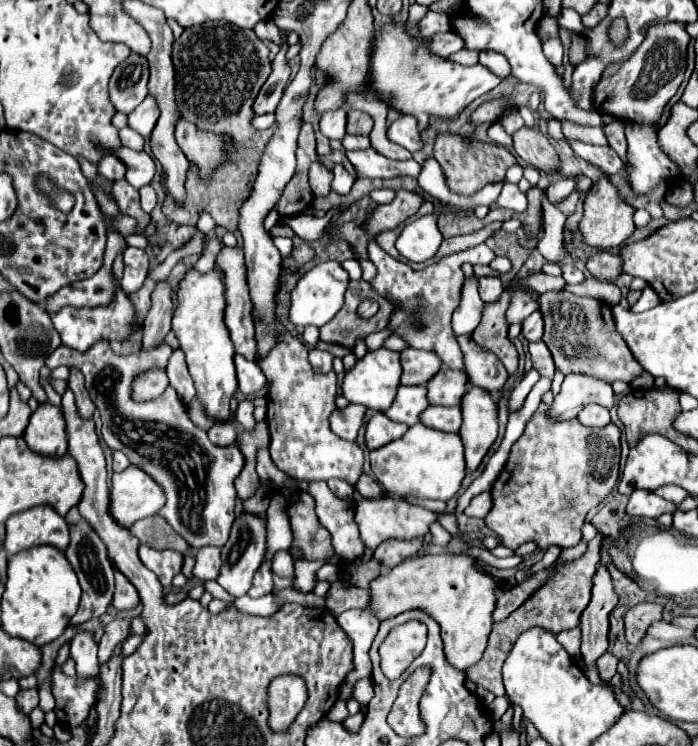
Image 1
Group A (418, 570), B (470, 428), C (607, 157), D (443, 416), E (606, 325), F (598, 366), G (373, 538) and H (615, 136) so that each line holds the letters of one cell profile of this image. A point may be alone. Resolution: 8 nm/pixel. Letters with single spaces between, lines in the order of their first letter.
A
B
C
D
E F
G
H

